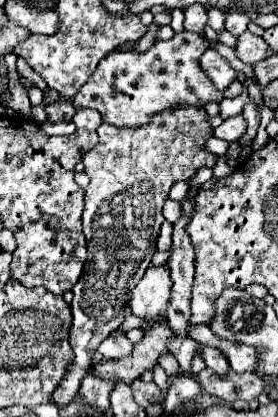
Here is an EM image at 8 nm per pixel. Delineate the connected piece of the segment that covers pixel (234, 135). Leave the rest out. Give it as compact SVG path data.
M235 115L225 119L217 129L215 129L215 137L225 139L225 141L239 141L243 137L247 129L247 121L243 119L243 115Z

